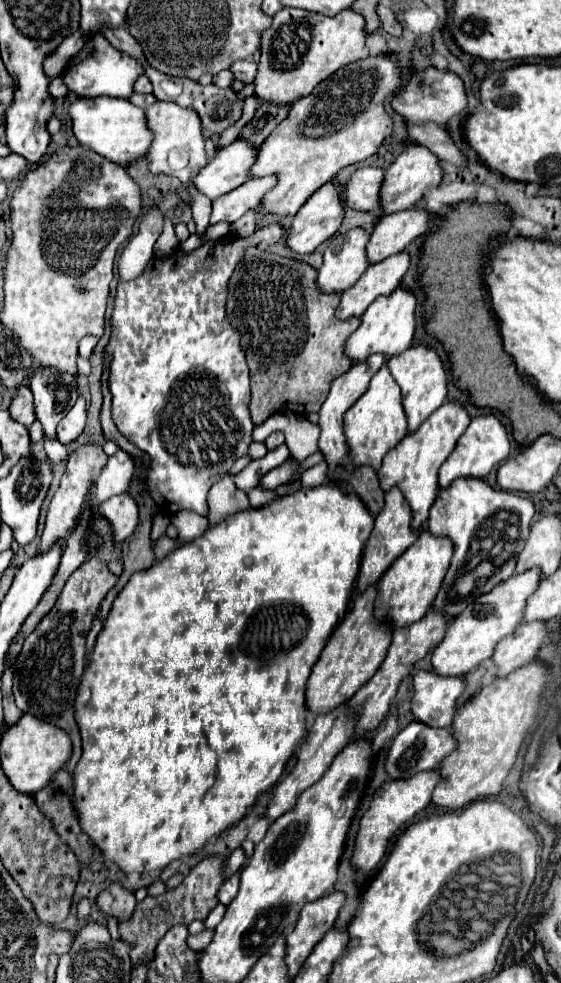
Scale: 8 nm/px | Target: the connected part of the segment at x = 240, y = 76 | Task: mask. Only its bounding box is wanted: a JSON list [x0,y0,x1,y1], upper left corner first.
[230,60,256,84]

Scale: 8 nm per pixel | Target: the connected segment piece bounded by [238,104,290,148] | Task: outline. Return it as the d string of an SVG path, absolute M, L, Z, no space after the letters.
M262 104L258 106L254 118L242 128L238 138L246 140L254 148L260 148L262 142L270 136L270 132L286 118L290 106L276 106L276 104Z

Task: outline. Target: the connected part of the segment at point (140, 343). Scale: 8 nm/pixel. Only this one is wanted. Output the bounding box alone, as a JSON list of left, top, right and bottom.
[106,224,284,516]

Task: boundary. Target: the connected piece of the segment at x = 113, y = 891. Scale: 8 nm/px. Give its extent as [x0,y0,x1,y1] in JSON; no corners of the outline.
[96,884,136,922]

